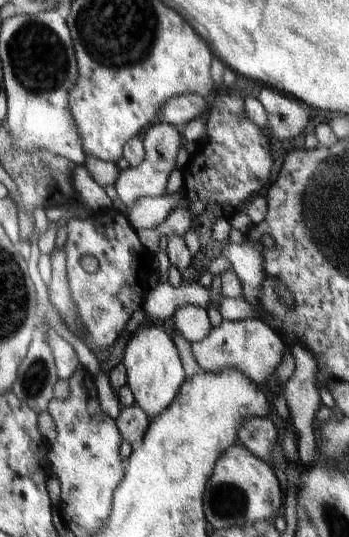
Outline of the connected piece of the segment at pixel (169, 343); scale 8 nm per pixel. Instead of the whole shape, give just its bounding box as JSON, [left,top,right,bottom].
[121,322,186,420]

